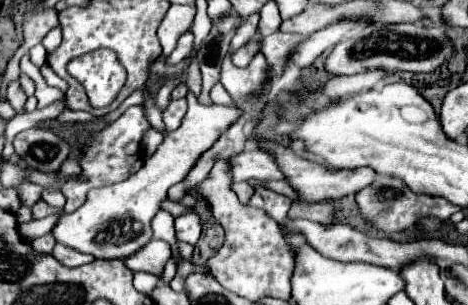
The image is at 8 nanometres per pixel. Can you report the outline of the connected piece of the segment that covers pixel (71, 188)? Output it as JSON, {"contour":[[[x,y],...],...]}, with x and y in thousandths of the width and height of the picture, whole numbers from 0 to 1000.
{"contour":[[[280,348],[276,361],[267,361],[267,367],[259,374],[254,393],[246,393],[237,413],[229,413],[229,420],[220,420],[220,426],[186,426],[173,400],[126,400],[126,393],[83,400],[79,420],[100,426],[100,433],[113,433],[113,439],[126,446],[126,452],[139,452],[139,446],[165,452],[165,446],[169,446],[165,525],[169,525],[169,538],[173,538],[177,584],[156,584],[156,590],[139,597],[135,616],[130,616],[135,643],[143,649],[139,695],[160,695],[169,675],[182,669],[186,630],[190,630],[194,616],[237,610],[237,603],[263,597],[263,590],[271,590],[280,570],[288,570],[288,564],[301,551],[306,525],[301,525],[301,511],[297,511],[297,466],[301,466],[306,433],[318,420],[318,400],[310,393],[301,348]]]}

